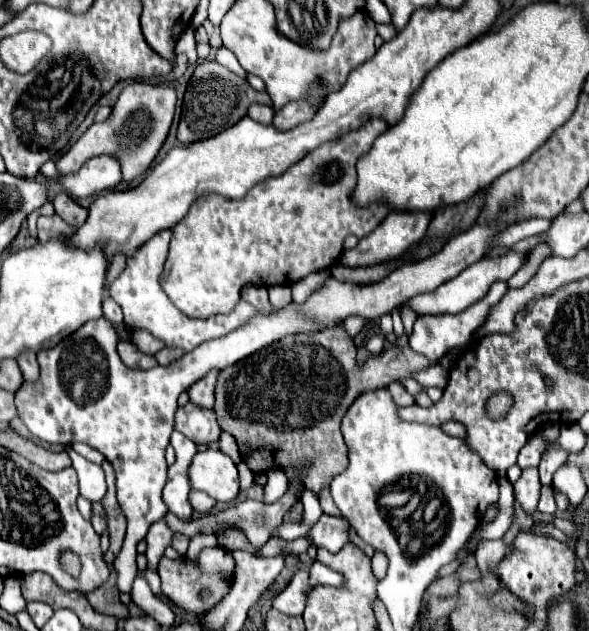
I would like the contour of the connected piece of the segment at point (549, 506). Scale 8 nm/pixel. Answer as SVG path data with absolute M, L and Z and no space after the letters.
M542 487L542 489L540 489L538 509L540 509L542 513L548 513L548 515L554 515L554 513L556 513L556 503L554 503L552 487Z

